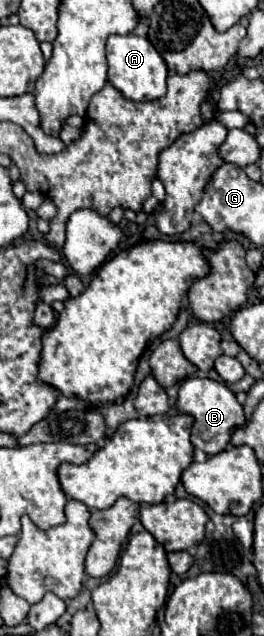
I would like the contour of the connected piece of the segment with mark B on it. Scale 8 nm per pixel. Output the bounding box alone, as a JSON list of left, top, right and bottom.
[176,377,246,455]

